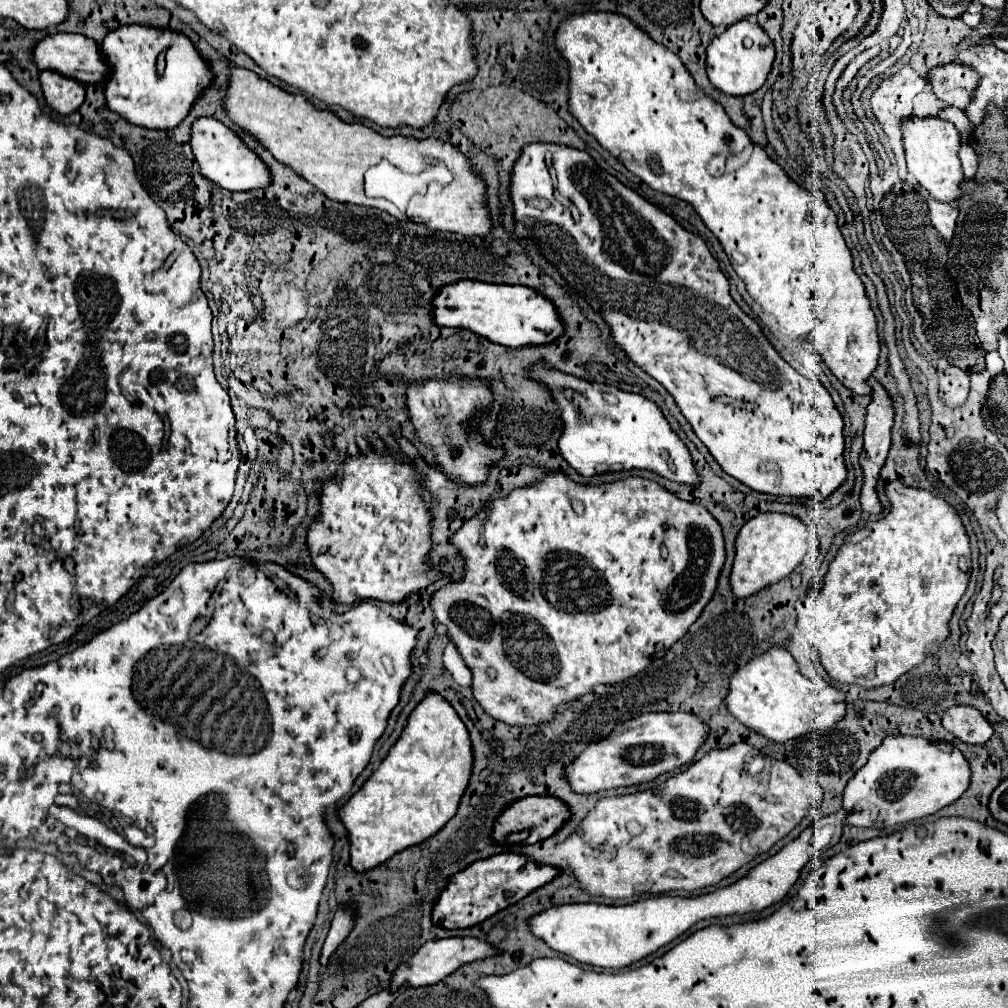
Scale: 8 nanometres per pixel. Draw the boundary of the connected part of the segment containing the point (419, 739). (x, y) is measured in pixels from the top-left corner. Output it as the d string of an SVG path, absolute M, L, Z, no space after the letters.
M427 694L381 766L339 810L349 830L353 870L377 868L391 856L435 836L455 816L471 772L473 746L465 724L439 694Z

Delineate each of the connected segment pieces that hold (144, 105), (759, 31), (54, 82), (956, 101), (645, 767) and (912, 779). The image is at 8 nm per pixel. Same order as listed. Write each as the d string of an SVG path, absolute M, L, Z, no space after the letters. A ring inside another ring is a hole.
M127 24L109 32L101 42L101 50L113 68L111 78L105 82L107 106L125 120L145 128L175 128L215 78L211 64L199 54L191 38L171 28ZM161 50L167 50L167 66L163 78L157 78L155 62Z
M739 20L731 24L721 36L713 38L713 42L707 48L707 74L715 88L729 96L747 96L757 92L769 72L771 64L775 60L775 46L773 40L767 36L767 32L757 24L749 20Z
M53 70L41 72L41 86L43 86L47 104L53 110L57 110L59 114L75 112L85 100L85 84L83 82L71 80Z
M947 64L935 68L929 74L929 82L933 84L939 100L963 110L973 100L979 84L979 74L969 66Z
M651 712L619 724L611 736L601 742L591 742L577 760L567 766L567 780L579 794L593 794L599 790L637 786L655 780L661 774L689 764L697 750L705 744L709 726L695 714L687 712Z
M887 736L867 764L849 780L843 808L851 826L883 828L935 814L953 804L969 784L969 762L953 744L937 744L921 736Z

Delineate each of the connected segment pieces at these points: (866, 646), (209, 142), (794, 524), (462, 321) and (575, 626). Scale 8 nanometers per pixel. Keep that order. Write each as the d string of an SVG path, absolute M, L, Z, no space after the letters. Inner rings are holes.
M897 480L887 486L887 496L891 498L891 512L877 522L869 522L863 534L851 534L831 562L823 588L795 604L797 624L817 648L829 676L863 688L893 684L901 674L919 666L929 646L949 636L949 620L969 584L969 574L957 566L959 556L969 554L969 536L957 510L941 496L907 488Z
M199 118L193 124L193 154L201 166L203 176L219 184L221 188L233 190L233 192L245 192L255 188L267 188L271 184L271 172L263 160L239 138L237 132L227 128L215 118Z
M759 514L751 518L737 536L737 556L731 572L731 588L735 596L745 598L765 590L771 584L787 578L809 554L811 536L807 526L789 514Z
M461 280L443 288L443 292L435 296L433 304L435 304L433 316L439 326L467 328L495 344L503 344L509 348L549 344L565 334L563 320L555 304L529 286Z
M563 474L545 476L545 480L535 486L519 488L513 490L509 498L493 500L483 512L479 512L479 516L475 516L475 520L467 520L467 524L463 524L463 528L451 538L451 542L455 542L455 548L459 548L465 558L465 578L437 590L431 598L431 608L435 612L435 618L447 626L449 638L455 642L459 654L473 672L473 694L477 702L495 720L501 720L509 726L539 726L543 722L551 722L561 704L593 692L597 684L619 684L643 672L655 658L665 656L667 650L679 638L683 638L683 634L701 616L703 608L713 598L721 568L725 564L725 542L719 522L701 504L679 500L657 482L639 476L629 476L613 484L603 484L595 488L577 486ZM575 502L583 504L583 512L573 510Z

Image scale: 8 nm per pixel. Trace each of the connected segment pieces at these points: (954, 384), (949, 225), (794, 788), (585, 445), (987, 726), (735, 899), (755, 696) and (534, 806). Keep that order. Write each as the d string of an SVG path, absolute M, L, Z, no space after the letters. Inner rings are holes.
M949 366L947 370L939 372L939 394L943 396L945 404L951 404L957 408L967 400L969 374L957 366Z
M929 198L929 216L933 226L937 228L937 232L943 236L945 242L951 242L953 234L955 234L955 226L957 226L957 208L951 204L939 204L937 200Z
M733 744L731 748L723 748L723 750L711 750L707 756L703 756L699 762L693 762L689 766L689 770L669 778L665 782L663 790L645 790L645 792L637 792L631 796L615 796L615 798L603 798L597 802L595 810L591 810L591 814L587 816L587 820L583 820L583 828L575 834L571 834L571 838L567 838L565 842L561 842L555 848L555 856L559 856L561 860L565 860L575 878L579 880L581 888L587 890L593 896L607 896L607 898L627 898L633 894L641 894L641 892L651 892L651 894L661 894L661 892L671 892L671 890L701 890L713 884L719 884L723 878L731 876L733 872L737 872L741 866L745 866L747 862L753 860L753 856L747 856L741 850L741 840L745 836L751 838L751 842L755 846L759 846L759 852L767 852L771 846L775 846L779 840L783 840L801 820L803 816L811 810L807 796L805 796L805 788L807 788L807 780L787 762L783 760L775 760L769 756L763 756L757 748L751 748L749 744Z
M541 364L531 368L531 376L547 384L561 408L565 430L559 442L559 450L561 456L577 470L577 474L589 478L611 470L637 468L689 486L697 486L701 482L687 446L671 430L657 404L653 404L645 396L629 394L605 384L579 380L563 372L545 370Z
M959 704L943 712L943 726L967 744L985 744L993 736L991 722L973 706Z
M815 826L805 828L793 842L783 846L775 856L751 868L745 878L737 880L727 888L719 888L711 894L703 894L695 898L659 896L625 906L605 906L605 904L553 906L529 920L531 930L535 936L543 938L553 950L571 956L577 962L599 968L625 968L653 954L661 946L673 942L699 920L713 916L761 912L781 902L783 896L799 878L799 870L813 856L813 848L811 848L813 832Z
M771 648L771 652L765 652L763 656L755 656L753 660L749 660L749 664L741 666L739 672L735 672L735 676L731 678L731 690L729 690L729 696L727 696L727 708L747 728L767 736L769 740L787 742L787 740L793 740L793 738L797 738L801 734L807 734L807 732L827 730L833 724L837 724L839 720L843 720L843 716L845 716L845 692L837 690L831 684L827 684L821 676L817 676L813 680L805 678L801 674L795 658L787 650Z
M527 796L511 804L511 808L495 820L493 840L503 844L509 834L527 830L529 836L525 844L535 844L559 832L569 818L571 810L563 800L555 796Z

